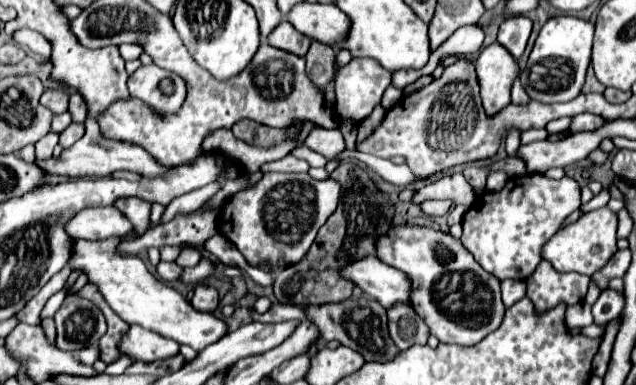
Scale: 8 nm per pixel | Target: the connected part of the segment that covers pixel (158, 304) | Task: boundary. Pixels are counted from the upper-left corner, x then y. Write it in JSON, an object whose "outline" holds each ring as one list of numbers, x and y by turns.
{"outline":[[118,237,104,241,76,239,72,247,70,267,72,269,78,267,88,273,88,281,98,285,108,305,122,321,126,321,128,325,142,325,166,339,172,339,180,345,188,345,196,351,202,351,206,345,216,343,228,333,228,325,222,317,196,311,190,305,190,301,186,301,176,289,154,279,154,275,146,269,146,265,138,257,118,255,116,253,118,241,120,241]]}

